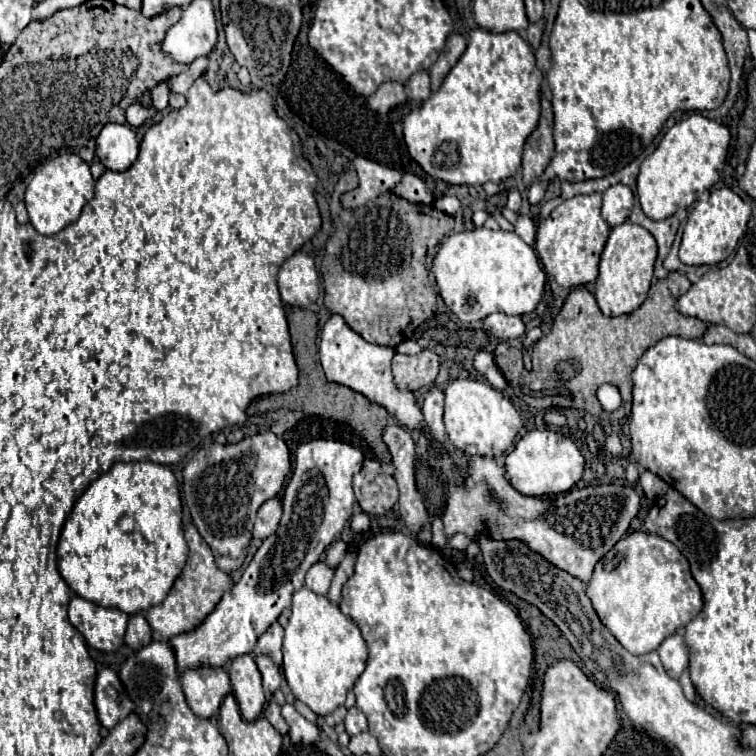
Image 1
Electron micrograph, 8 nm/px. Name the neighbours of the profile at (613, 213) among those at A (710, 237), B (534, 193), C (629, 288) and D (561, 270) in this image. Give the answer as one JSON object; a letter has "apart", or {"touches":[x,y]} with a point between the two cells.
{"A":"apart","B":"apart","C":{"touches":[620,224]},"D":{"touches":[601,213]}}

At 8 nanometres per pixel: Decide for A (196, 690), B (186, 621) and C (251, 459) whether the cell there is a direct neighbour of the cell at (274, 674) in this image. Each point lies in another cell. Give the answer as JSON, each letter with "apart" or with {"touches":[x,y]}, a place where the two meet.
{"A":"apart","B":"apart","C":"apart"}

